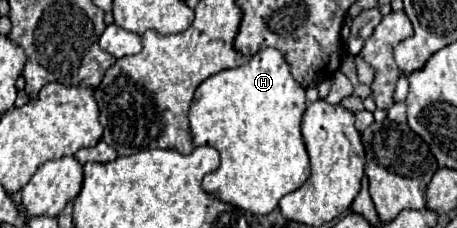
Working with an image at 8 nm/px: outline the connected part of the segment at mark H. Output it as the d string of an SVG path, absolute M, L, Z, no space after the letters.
M264 48L244 66L206 78L190 104L190 134L194 146L206 144L220 152L220 166L202 180L202 188L216 200L246 212L272 212L282 196L298 190L310 176L310 160L300 134L304 110L304 88L292 78L276 48Z

